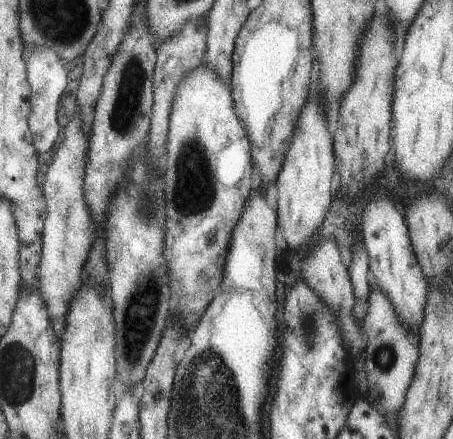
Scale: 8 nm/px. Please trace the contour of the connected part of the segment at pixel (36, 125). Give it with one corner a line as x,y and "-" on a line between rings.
27,47
23,54
26,81
30,88
30,111
28,114
28,127
31,133
31,142
34,149
39,153
51,151
51,146
57,138
59,126
57,125
57,104
59,96
65,90
67,72
65,62
62,61
51,49
47,47

